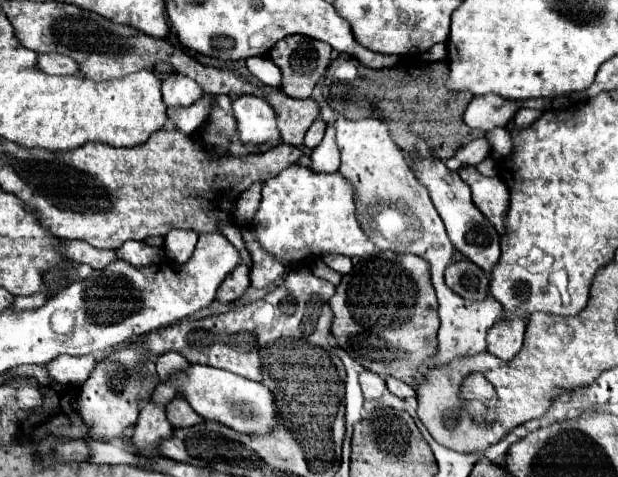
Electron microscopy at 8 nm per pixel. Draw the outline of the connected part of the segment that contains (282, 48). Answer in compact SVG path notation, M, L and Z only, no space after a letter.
M286 36L268 52L268 56L282 70L282 90L292 98L310 98L316 82L324 76L332 60L332 48L326 42L312 40L306 36Z

